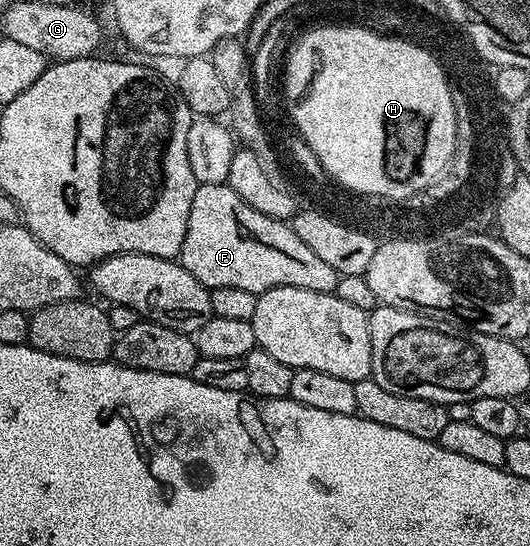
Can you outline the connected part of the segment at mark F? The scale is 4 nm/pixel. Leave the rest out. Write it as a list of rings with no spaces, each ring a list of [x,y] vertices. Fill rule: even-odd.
[[[227,184],[199,185],[192,199],[192,211],[188,211],[188,231],[184,235],[180,264],[189,273],[196,275],[196,279],[200,279],[200,283],[208,290],[240,287],[240,291],[256,294],[267,293],[276,287],[300,287],[308,291],[332,293],[340,276],[296,236],[287,222],[260,215],[260,211],[248,207],[248,203],[244,203],[244,199],[240,199],[240,195],[236,195],[236,191],[232,191]]]

